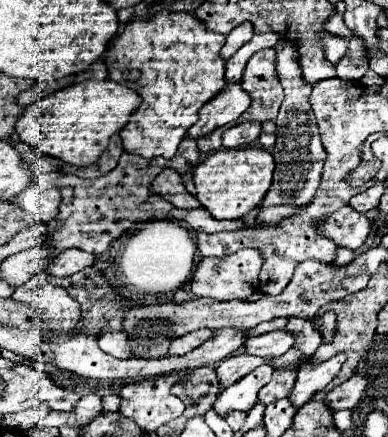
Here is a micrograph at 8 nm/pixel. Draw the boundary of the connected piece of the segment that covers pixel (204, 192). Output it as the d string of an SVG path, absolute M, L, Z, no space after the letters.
M249 145L239 149L219 149L195 167L193 181L197 187L197 199L215 219L241 219L267 195L273 169L273 155L263 147Z

